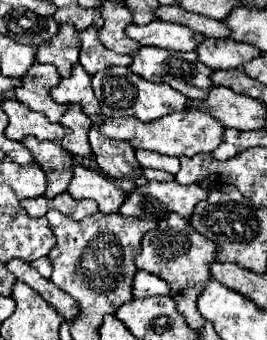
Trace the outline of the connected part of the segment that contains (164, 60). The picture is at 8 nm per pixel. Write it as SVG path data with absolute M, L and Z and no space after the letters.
M143 46L143 48L139 48L137 54L133 54L131 72L135 72L137 76L141 76L145 80L151 80L151 82L165 82L191 100L207 98L209 90L213 88L213 82L211 82L213 70L207 68L203 62L199 62L197 52L175 52L175 50L155 48L155 46Z

